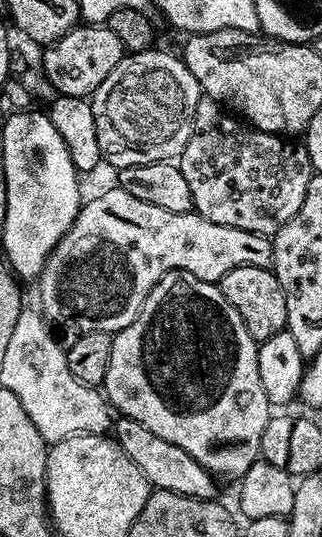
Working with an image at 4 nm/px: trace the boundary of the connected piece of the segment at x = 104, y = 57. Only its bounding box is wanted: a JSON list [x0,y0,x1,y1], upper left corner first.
[44,24,126,98]

